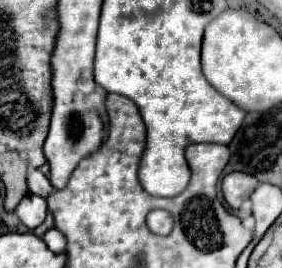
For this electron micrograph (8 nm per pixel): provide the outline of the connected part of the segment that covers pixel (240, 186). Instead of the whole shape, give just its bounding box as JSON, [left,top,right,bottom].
[222,171,258,209]

